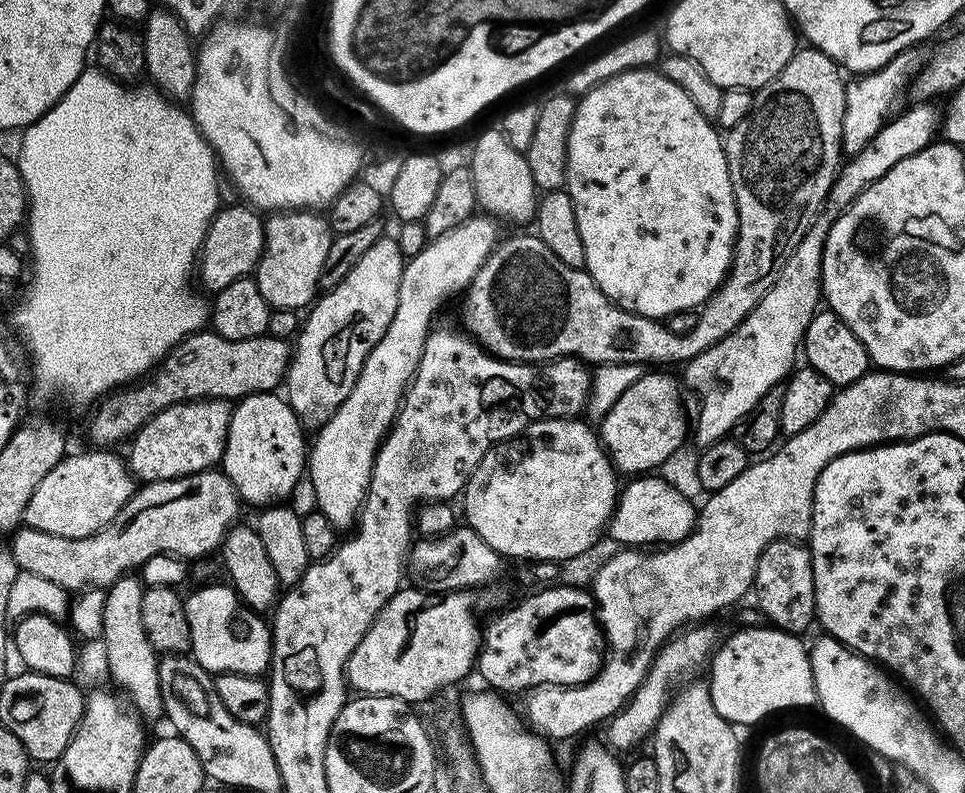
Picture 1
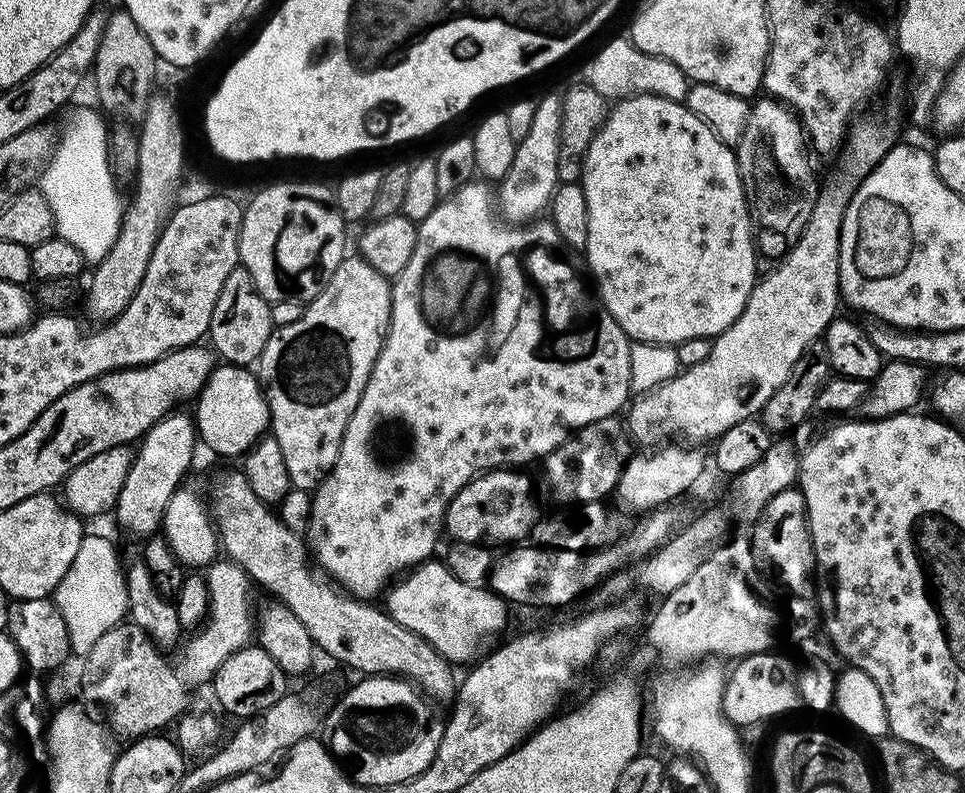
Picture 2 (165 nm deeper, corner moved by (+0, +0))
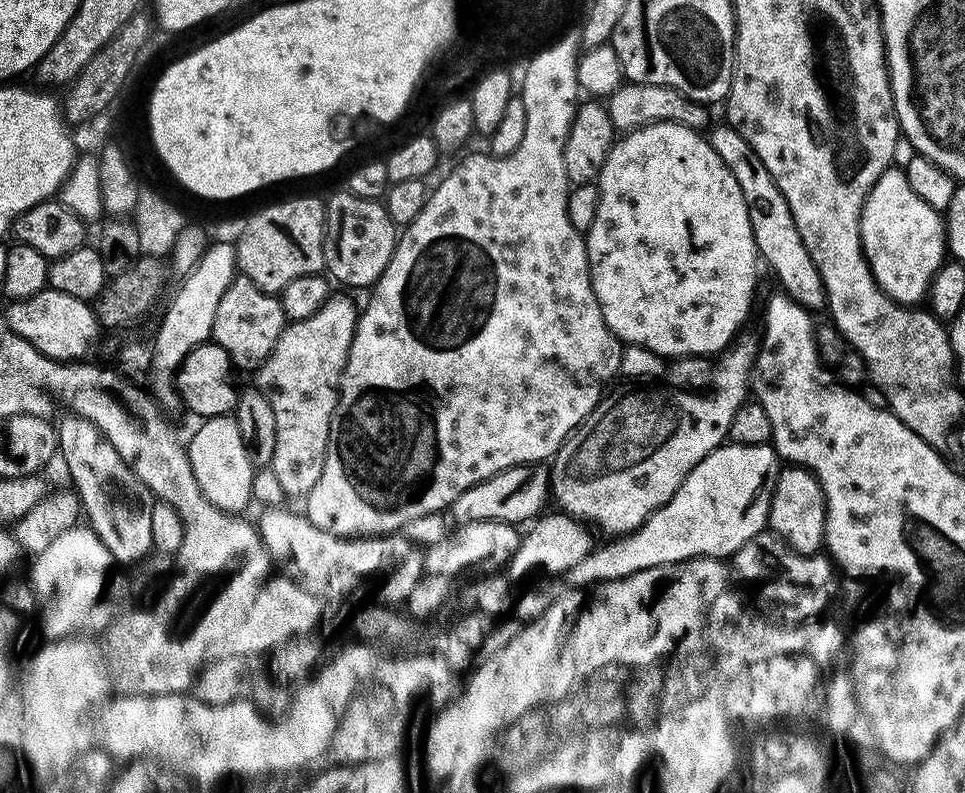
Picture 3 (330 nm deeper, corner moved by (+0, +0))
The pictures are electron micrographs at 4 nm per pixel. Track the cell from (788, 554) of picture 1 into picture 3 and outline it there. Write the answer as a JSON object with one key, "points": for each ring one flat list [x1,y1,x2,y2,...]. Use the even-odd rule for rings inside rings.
{"points":[[798,464,781,467,774,486,774,494,770,498,767,527,773,528,784,539,781,541,791,548,795,555,813,557,821,551,824,543,825,520,824,495,816,475]]}

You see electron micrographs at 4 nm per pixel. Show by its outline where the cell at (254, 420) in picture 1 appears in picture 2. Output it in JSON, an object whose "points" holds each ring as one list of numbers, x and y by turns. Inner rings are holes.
{"points":[[221,363,213,368,199,396,195,397,194,423,199,439,220,456,243,457,269,431,268,402,255,371,239,364]]}

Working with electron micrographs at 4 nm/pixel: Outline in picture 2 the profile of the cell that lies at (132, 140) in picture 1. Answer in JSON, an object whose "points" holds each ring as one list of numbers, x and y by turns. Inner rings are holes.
{"points":[[76,108,68,116,64,124,64,132,59,133,56,149,40,179,39,189,43,192,46,202,50,202,50,210,56,219,56,232,66,242,78,246,85,261,99,262,115,244,119,236,120,226,124,220,126,209,125,197,120,197,121,189,111,174,108,165,109,125,104,125,105,117,95,108]]}

